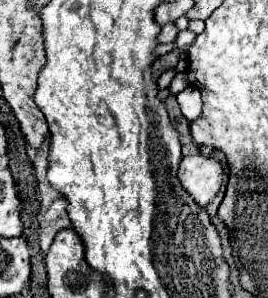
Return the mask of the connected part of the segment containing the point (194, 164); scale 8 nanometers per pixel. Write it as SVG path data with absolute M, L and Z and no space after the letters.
M202 154L182 158L178 170L178 180L182 188L194 198L200 208L204 208L218 194L222 176L224 168L214 158Z

